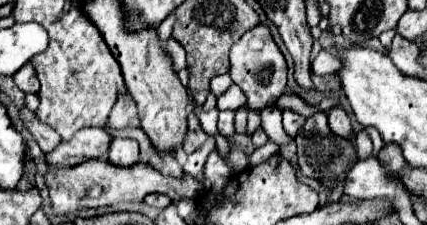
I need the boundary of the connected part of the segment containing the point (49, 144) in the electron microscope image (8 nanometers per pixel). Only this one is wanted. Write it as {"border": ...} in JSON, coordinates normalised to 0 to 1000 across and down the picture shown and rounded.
{"border":[[[63,476],[49,484],[49,538],[54,538],[59,564],[77,591],[77,609],[82,609],[82,627],[91,636],[91,653],[96,653],[101,680],[124,671],[124,662],[129,662],[129,636],[143,627],[143,618],[138,618],[138,591],[133,591],[124,564],[110,564],[105,547],[96,547],[96,538],[82,520],[82,502],[73,502]]]}

